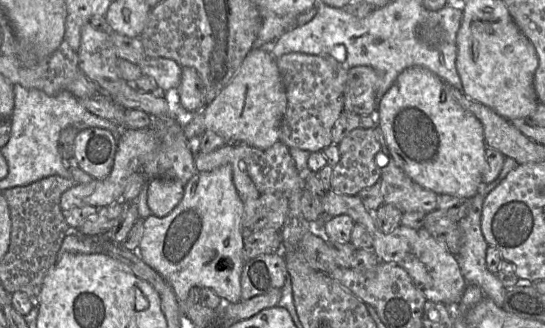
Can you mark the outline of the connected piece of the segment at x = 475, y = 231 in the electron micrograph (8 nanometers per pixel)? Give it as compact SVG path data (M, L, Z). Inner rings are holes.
M506 157L503 168L497 179L494 180L492 183L483 183L481 190L473 198L470 199L470 209L468 211L468 214L458 223L462 233L462 239L459 253L455 257L461 268L467 285L478 286L483 291L486 297L493 300L493 302L501 308L504 305L507 289L503 286L498 276L494 273L491 273L486 267L486 252L489 245L482 233L481 215L483 202L486 195L490 191L492 191L502 180L504 180L508 173L516 168L518 165L519 163L515 159Z

